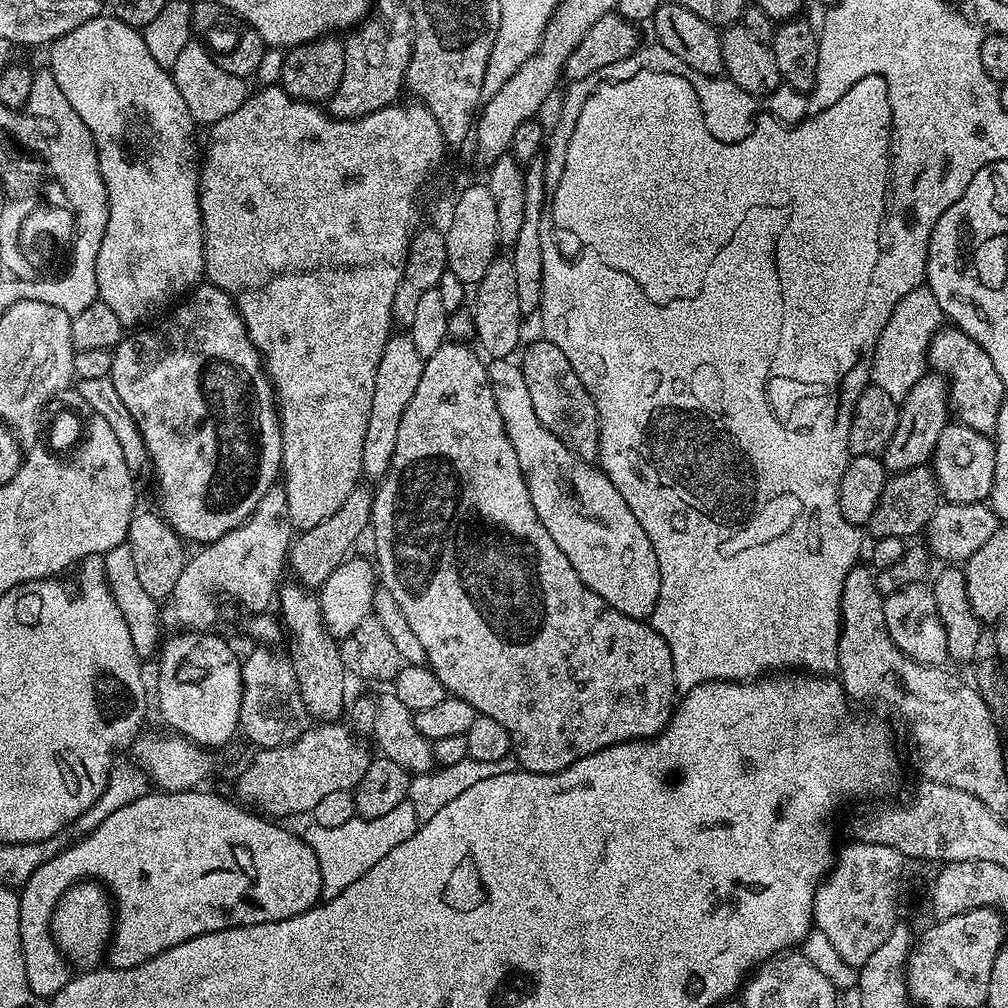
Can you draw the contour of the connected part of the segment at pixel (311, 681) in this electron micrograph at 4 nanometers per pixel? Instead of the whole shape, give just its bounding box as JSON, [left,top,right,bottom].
[278,583,348,723]

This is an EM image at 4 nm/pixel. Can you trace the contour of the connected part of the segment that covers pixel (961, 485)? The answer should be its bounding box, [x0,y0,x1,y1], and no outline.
[930,422,996,504]

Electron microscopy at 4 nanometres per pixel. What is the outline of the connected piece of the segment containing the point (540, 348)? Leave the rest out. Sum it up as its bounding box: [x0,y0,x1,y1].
[518,338,600,462]

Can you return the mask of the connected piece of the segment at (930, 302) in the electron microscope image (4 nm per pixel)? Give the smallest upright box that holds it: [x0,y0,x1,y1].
[868,284,944,402]

